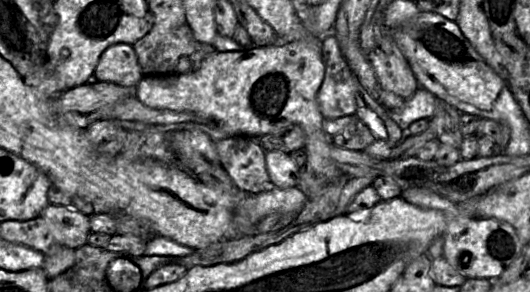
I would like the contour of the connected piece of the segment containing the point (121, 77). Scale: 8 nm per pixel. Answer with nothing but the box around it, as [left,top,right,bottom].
[92,43,143,87]

